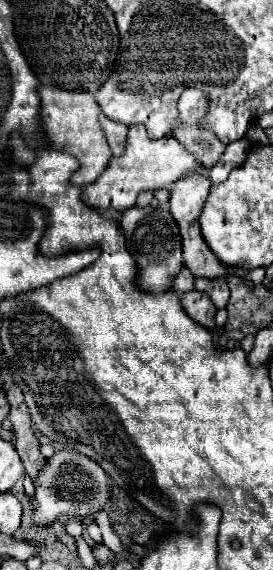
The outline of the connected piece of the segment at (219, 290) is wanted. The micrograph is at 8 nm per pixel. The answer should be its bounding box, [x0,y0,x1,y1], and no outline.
[195,279,229,309]

